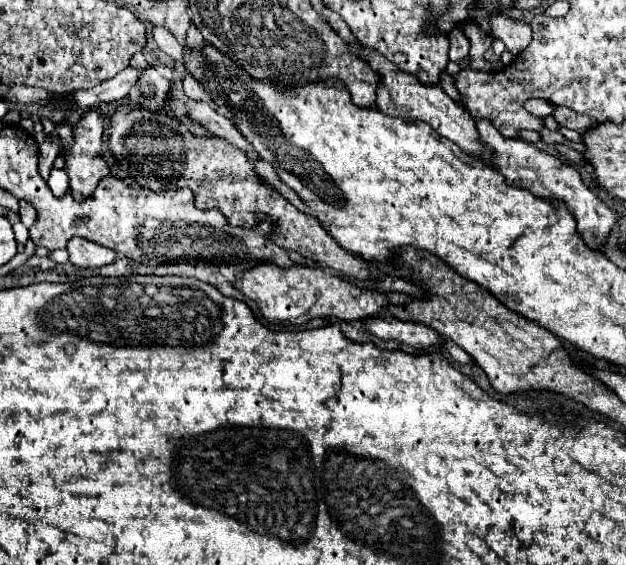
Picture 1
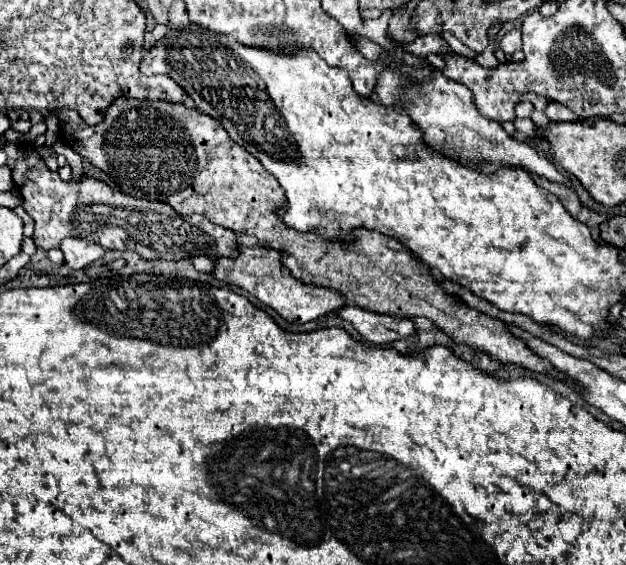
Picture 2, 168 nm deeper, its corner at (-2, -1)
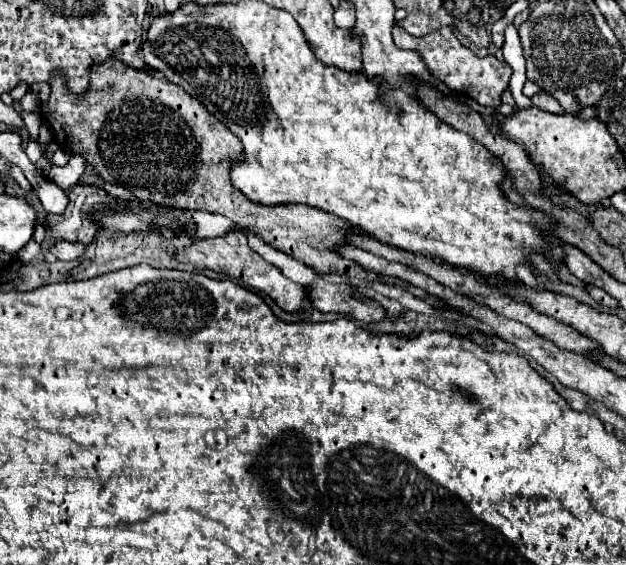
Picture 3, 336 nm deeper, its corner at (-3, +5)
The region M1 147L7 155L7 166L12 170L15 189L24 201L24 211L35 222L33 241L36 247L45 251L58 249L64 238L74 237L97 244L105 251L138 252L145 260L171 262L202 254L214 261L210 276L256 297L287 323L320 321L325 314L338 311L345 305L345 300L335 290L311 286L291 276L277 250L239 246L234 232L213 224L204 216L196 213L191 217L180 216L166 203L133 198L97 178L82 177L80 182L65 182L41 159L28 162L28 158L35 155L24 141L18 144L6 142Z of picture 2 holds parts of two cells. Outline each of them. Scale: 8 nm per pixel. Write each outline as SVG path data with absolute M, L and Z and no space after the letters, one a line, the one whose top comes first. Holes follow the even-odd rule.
M24 141L18 144L6 142L1 147L7 155L7 166L12 170L15 189L24 201L24 211L35 222L33 241L36 247L45 251L58 249L64 238L74 237L97 244L105 251L138 252L145 260L171 262L172 260L191 259L196 254L202 254L216 261L222 256L235 257L238 253L239 241L235 233L219 224L213 224L204 216L196 213L191 217L180 216L179 213L173 212L173 208L166 203L133 198L129 194L123 194L120 190L107 186L104 181L97 178L82 177L80 182L65 182L61 180L58 172L49 170L41 159L36 159L38 162L28 162L28 158L35 155L32 148L29 148Z
M239 246L237 249L235 257L222 256L214 261L214 269L210 276L226 282L226 285L237 286L256 297L263 305L275 310L284 322L304 324L314 320L320 321L325 314L344 307L345 300L335 290L311 286L291 276L277 250L261 246Z

